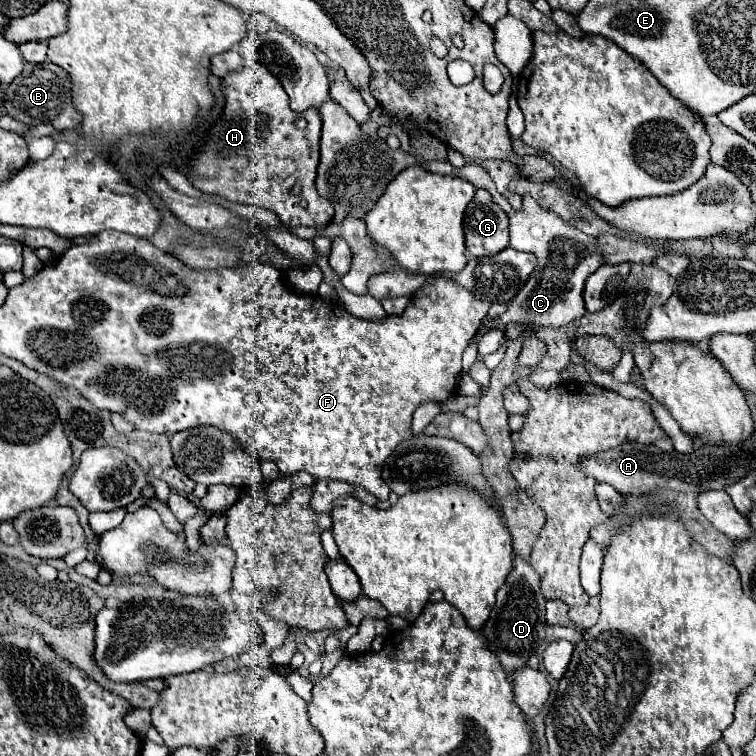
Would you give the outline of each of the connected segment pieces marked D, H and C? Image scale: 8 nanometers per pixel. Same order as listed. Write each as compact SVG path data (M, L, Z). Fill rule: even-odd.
M514 558L514 568L508 574L504 586L496 592L496 606L492 610L486 624L486 638L490 650L498 656L508 680L516 670L528 664L528 658L536 654L536 650L546 642L546 598L540 592L540 574L532 568L530 562L522 558Z
M248 60L240 72L232 72L222 80L222 94L224 94L224 108L220 118L206 130L206 136L202 142L198 142L190 152L184 152L182 158L186 160L186 174L192 180L194 188L202 194L218 196L230 202L238 204L250 204L260 206L270 212L274 212L280 222L286 228L298 228L298 226L312 226L312 228L324 228L332 220L332 204L326 198L320 198L314 186L318 158L320 158L320 114L318 110L310 108L302 114L290 110L288 94L276 82L276 78L260 66L258 60ZM298 118L304 118L308 126L304 130L298 130L294 122ZM294 184L302 186L300 194L294 194Z
M530 196L524 198L522 210L514 210L510 204L504 204L504 210L510 218L510 246L522 252L532 252L538 266L516 298L508 302L508 310L496 318L496 326L492 330L506 332L508 324L516 322L530 334L542 328L560 328L582 318L586 312L582 296L584 282L598 266L602 266L600 254L596 254L596 238L570 226L558 214L540 208Z

